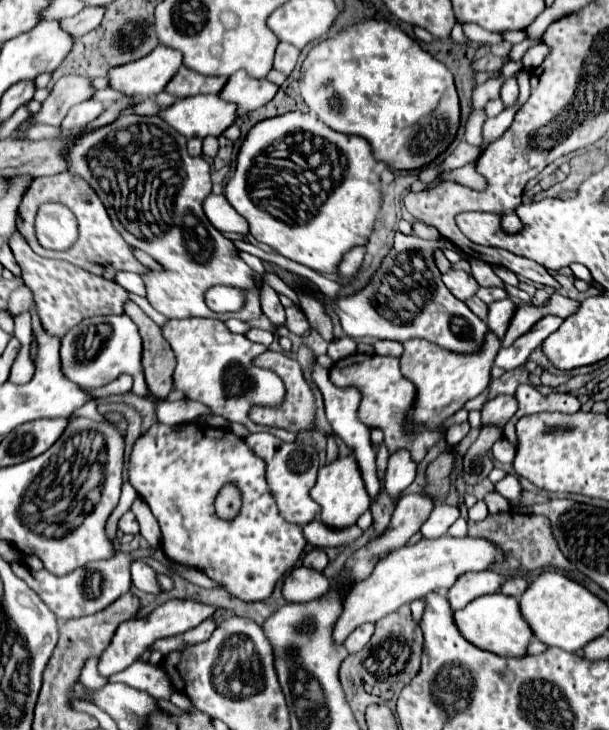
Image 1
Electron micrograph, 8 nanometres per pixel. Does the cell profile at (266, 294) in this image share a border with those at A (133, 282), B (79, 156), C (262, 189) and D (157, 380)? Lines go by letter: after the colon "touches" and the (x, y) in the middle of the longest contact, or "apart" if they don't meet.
A: apart
B: touches (259, 298)
C: apart
D: apart

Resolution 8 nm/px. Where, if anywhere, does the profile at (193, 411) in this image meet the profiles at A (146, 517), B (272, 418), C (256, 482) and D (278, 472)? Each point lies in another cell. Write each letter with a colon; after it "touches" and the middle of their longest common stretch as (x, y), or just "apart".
A: apart
B: apart
C: touches (177, 424)
D: apart

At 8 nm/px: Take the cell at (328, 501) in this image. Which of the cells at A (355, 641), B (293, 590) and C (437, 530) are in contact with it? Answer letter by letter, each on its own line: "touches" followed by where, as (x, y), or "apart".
A: apart
B: apart
C: apart

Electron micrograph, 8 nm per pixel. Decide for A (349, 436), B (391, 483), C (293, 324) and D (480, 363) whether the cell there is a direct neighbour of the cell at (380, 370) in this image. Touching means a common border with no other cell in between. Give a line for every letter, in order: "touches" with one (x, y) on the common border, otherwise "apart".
A: touches (360, 392)
B: touches (407, 451)
C: apart
D: touches (412, 405)

